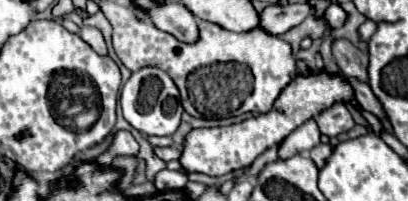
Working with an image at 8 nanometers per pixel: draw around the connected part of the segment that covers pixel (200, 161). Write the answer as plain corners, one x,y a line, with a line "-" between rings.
325,70
307,74
307,76
295,74
293,80
277,96
271,112
259,114
257,118
247,118
241,124
191,130
191,134
187,134
187,142
183,146
181,164
185,166
187,172
201,172
207,176
223,176
227,172
241,170
241,168
249,166
267,148
283,142
283,138
287,138
287,134
291,134
295,128
299,128
309,118
327,110
335,102
351,102
355,108
361,111
375,133
379,134
383,130
380,120
375,115
359,108
359,104
355,100
353,86
349,84
349,80
345,76
329,74

